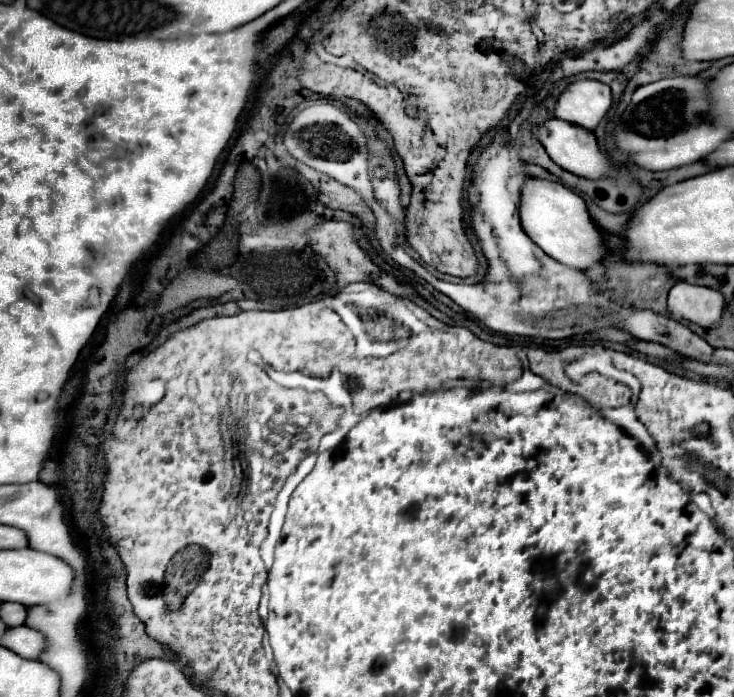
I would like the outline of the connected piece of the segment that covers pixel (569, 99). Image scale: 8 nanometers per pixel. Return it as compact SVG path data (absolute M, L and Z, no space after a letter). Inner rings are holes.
M581 79L571 83L559 97L555 115L567 123L595 131L599 123L607 117L613 105L611 89L605 83Z

